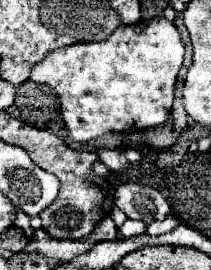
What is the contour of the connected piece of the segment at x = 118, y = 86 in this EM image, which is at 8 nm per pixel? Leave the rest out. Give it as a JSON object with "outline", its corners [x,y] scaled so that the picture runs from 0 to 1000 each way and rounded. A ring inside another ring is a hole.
{"outline":[[[725,63],[716,78],[668,78],[649,93],[573,93],[536,130],[517,130],[517,144],[479,159],[355,159],[336,174],[251,181],[175,241],[156,241],[137,293],[232,315],[270,337],[289,374],[289,433],[327,478],[327,500],[355,522],[403,530],[526,485],[611,493],[773,463],[810,419],[820,330],[867,233],[867,204],[877,174],[829,93],[782,63]]]}

